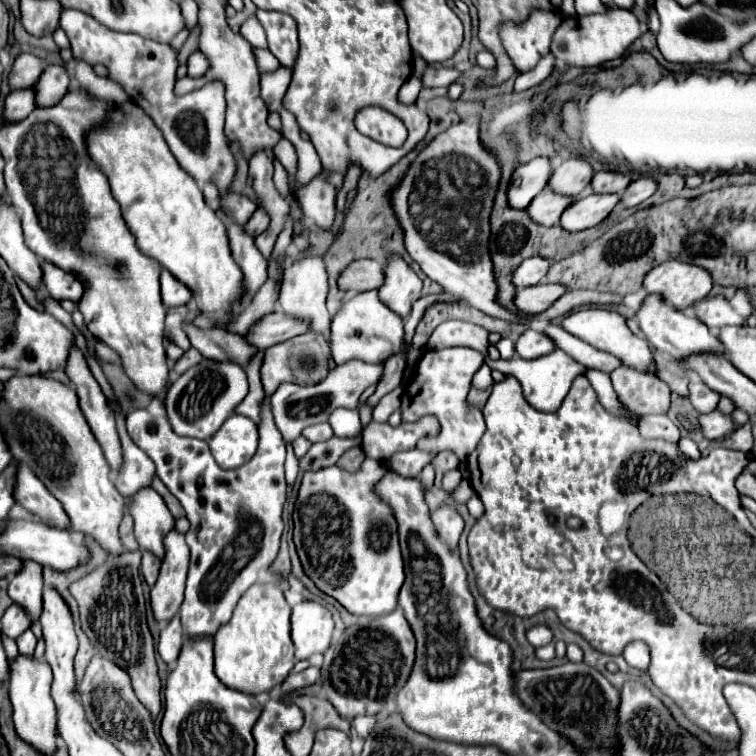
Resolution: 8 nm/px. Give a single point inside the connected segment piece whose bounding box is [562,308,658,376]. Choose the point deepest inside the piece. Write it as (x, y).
(605, 329)

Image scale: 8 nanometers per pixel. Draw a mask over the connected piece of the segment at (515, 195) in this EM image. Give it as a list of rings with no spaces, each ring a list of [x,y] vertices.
[[[536,158],[514,170],[512,182],[508,184],[508,206],[514,210],[524,210],[530,200],[544,190],[550,176],[550,162],[546,158]]]

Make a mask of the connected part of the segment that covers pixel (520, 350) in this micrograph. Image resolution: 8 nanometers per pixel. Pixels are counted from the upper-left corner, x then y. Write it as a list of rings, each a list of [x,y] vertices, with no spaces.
[[[526,330],[516,342],[516,354],[520,358],[540,358],[540,354],[550,354],[554,350],[552,340],[540,330]]]

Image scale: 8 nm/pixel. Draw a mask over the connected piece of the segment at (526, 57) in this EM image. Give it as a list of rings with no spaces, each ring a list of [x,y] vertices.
[[[532,10],[524,22],[500,24],[502,46],[520,72],[532,70],[550,52],[550,40],[560,22],[562,16],[558,12]]]

